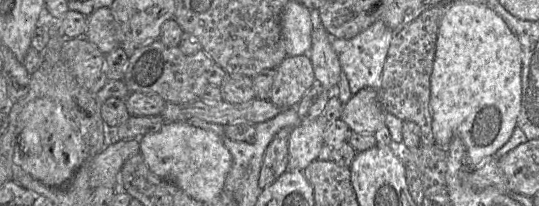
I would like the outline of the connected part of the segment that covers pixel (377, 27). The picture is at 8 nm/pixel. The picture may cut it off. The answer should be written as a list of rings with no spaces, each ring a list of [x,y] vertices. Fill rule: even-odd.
[[[379,20],[351,39],[332,39],[332,48],[337,54],[342,71],[348,79],[352,95],[365,87],[377,91],[381,87],[383,68],[394,34],[394,31]]]

